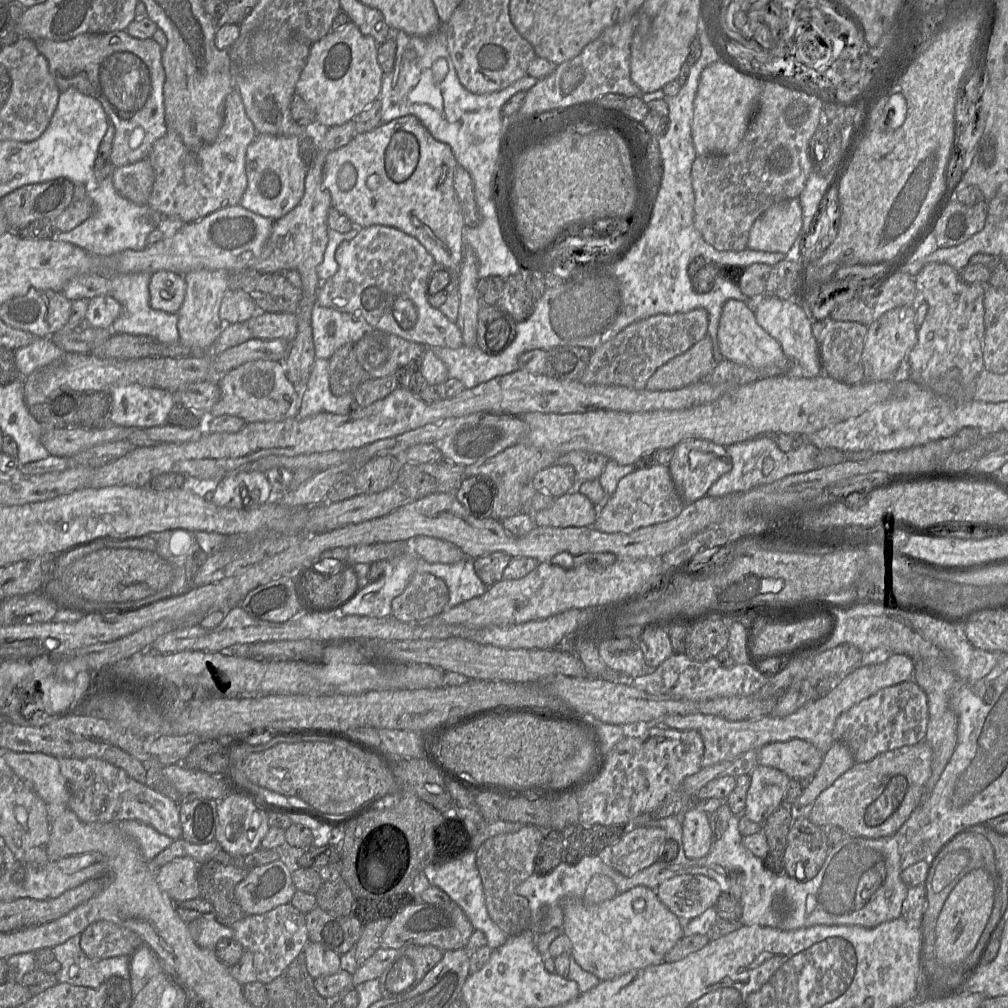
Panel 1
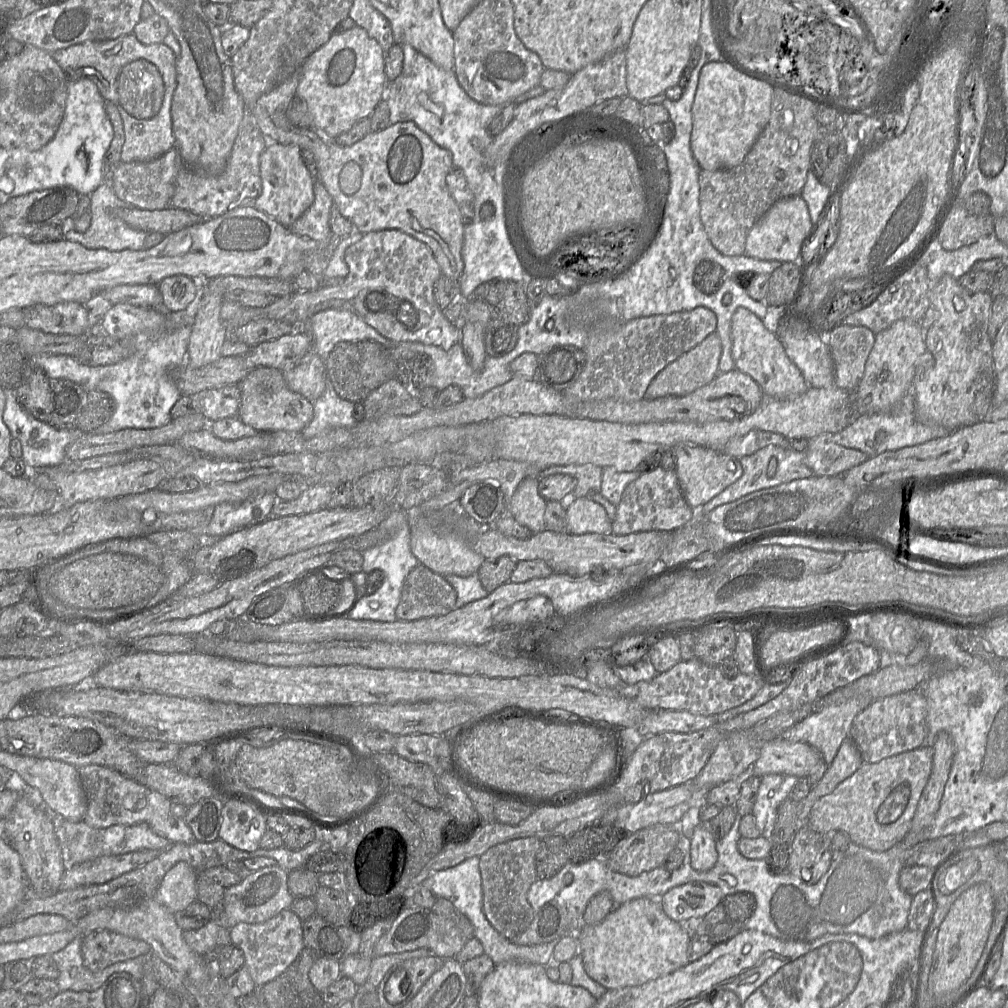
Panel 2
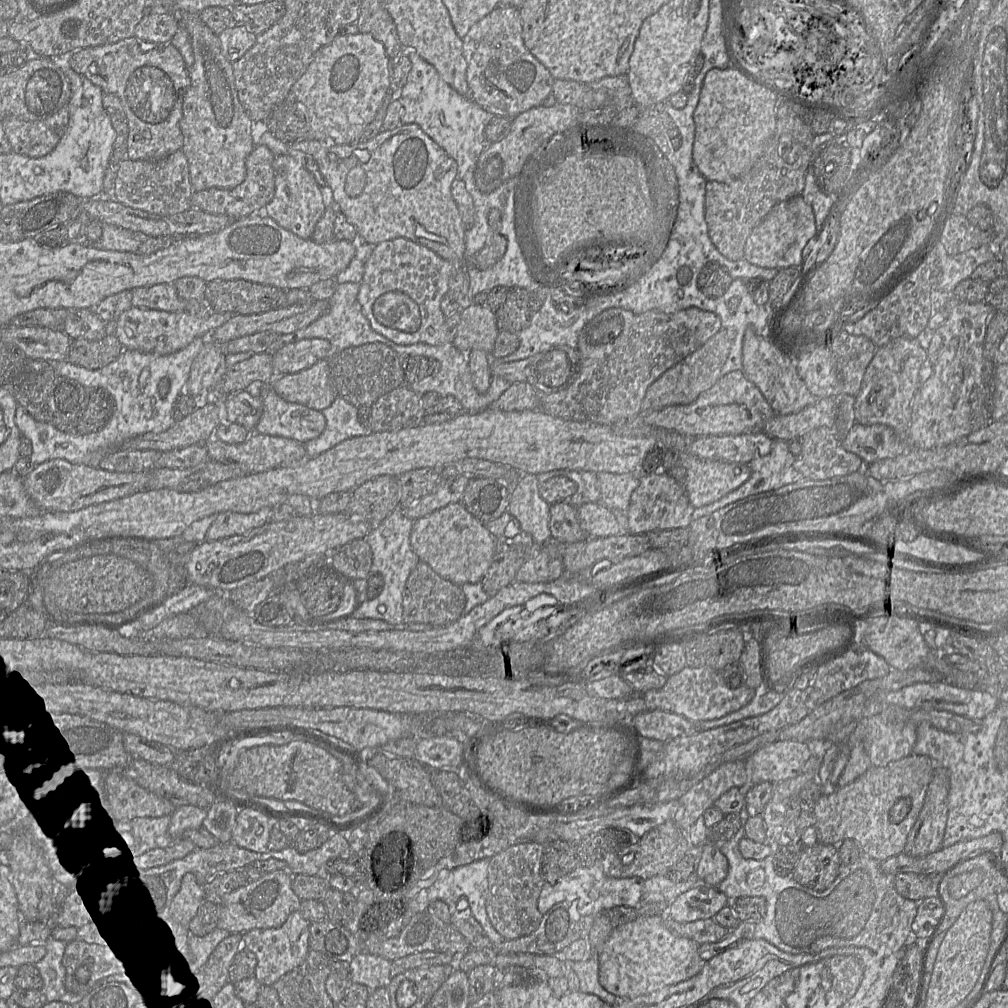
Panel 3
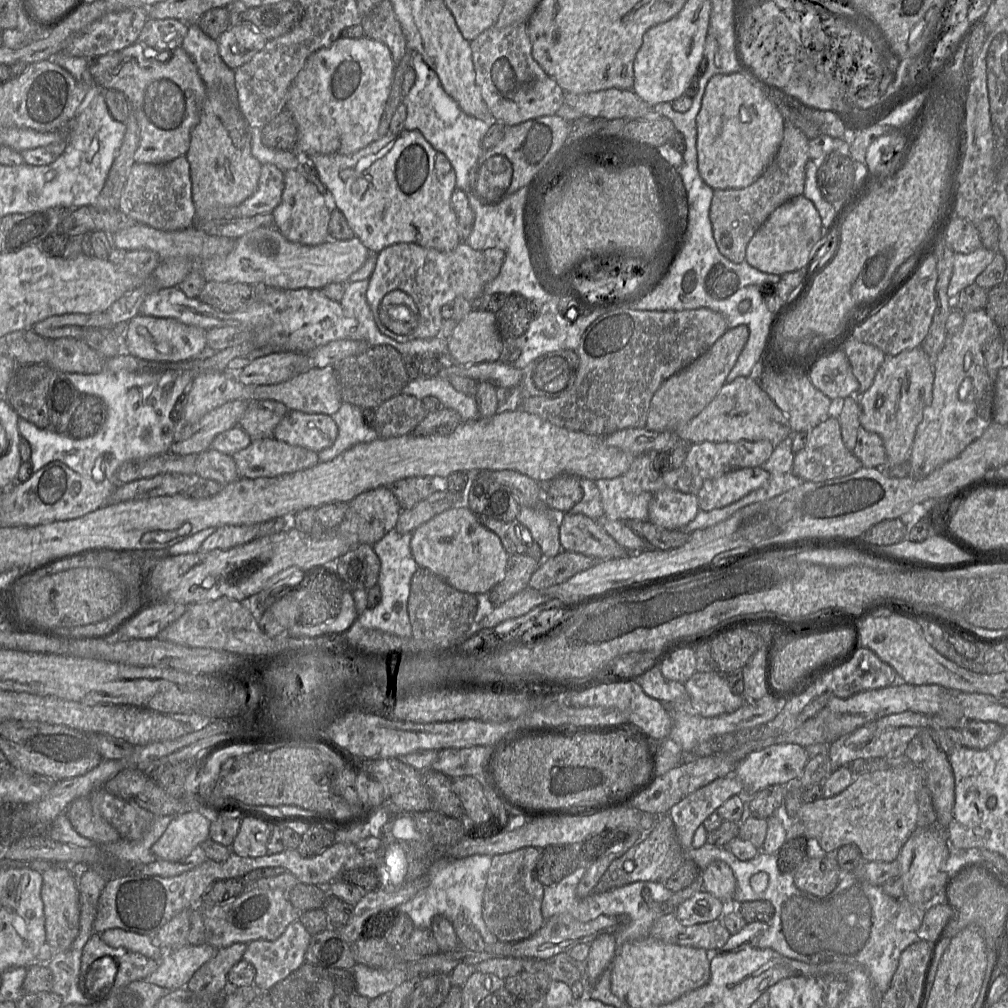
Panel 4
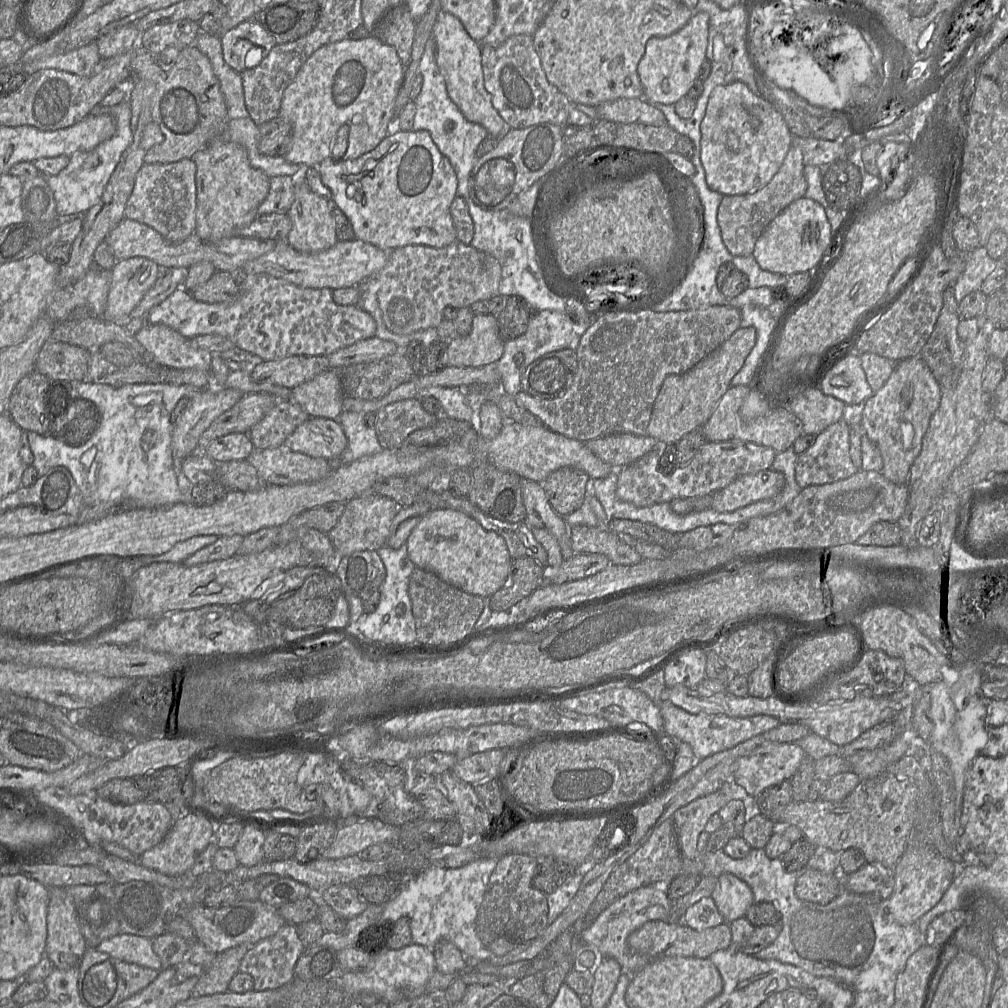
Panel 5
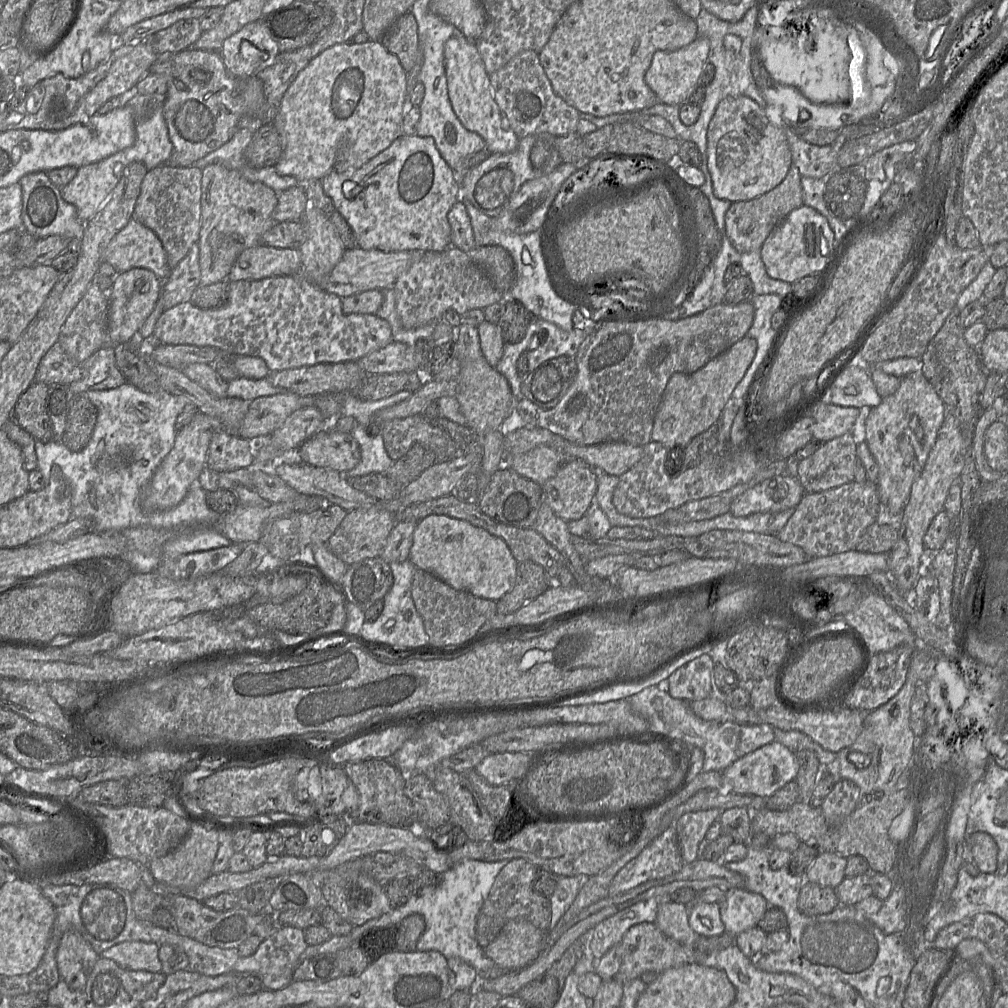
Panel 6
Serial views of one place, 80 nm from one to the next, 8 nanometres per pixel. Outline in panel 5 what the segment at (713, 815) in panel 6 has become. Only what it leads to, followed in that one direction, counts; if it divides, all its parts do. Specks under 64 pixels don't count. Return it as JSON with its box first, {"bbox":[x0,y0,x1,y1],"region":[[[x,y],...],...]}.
{"bbox":[672,781,748,859],"region":[[[733,781],[719,791],[701,796],[679,808],[672,817],[682,855],[688,859],[699,857],[698,839],[710,817],[731,800],[748,797]]]}

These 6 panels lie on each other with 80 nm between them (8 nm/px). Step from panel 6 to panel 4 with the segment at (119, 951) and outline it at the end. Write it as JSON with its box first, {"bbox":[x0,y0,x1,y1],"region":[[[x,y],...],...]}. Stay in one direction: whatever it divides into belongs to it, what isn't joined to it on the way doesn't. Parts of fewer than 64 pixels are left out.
{"bbox":[100,928,162,961],"region":[[[114,928],[100,933],[102,940],[113,948],[124,948],[130,952],[142,954],[150,959],[159,961],[162,950],[154,945],[154,941],[147,935]]]}

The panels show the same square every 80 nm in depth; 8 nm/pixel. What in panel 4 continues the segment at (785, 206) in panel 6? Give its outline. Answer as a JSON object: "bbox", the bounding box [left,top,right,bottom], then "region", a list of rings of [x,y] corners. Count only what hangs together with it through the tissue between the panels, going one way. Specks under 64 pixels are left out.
{"bbox":[709,122,809,263],"region":[[[785,122],[783,139],[776,155],[751,185],[738,189],[714,190],[709,218],[714,240],[723,256],[734,263],[745,260],[749,241],[770,214],[791,198],[803,194],[808,160],[809,139],[801,130]]]}

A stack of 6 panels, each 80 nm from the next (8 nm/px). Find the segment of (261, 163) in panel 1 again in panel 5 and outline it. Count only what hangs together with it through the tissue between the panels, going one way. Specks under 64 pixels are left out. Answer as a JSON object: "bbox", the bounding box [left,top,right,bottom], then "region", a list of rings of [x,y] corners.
{"bbox":[287,181,337,253],"region":[[[306,181],[294,182],[294,201],[287,212],[291,230],[287,241],[302,253],[315,253],[333,247],[337,242],[333,203],[315,194]]]}

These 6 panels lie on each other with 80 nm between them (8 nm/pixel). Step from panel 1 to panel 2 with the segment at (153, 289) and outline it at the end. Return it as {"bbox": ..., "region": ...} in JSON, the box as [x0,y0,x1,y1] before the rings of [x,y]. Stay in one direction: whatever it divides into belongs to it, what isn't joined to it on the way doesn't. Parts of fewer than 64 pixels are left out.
{"bbox":[157,275,196,312],"region":[[[184,275],[164,278],[157,285],[162,306],[171,312],[184,310],[196,297],[196,280]]]}

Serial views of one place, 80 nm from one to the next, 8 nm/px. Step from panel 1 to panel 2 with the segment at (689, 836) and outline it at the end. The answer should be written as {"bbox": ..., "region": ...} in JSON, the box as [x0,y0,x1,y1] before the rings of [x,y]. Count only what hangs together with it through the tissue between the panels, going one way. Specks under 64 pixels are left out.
{"bbox":[690,823,718,871],"region":[[[704,823],[699,824],[690,839],[691,866],[697,871],[712,869],[718,859],[715,839]]]}

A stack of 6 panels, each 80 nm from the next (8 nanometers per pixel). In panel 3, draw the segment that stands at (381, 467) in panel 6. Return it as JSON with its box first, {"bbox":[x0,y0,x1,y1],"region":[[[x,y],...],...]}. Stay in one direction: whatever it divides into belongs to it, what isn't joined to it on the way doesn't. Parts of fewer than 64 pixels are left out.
{"bbox":[303,396,372,457],"region":[[[339,396],[321,413],[326,419],[326,428],[319,437],[303,444],[308,457],[317,457],[344,440],[372,432],[360,423],[357,407]]]}

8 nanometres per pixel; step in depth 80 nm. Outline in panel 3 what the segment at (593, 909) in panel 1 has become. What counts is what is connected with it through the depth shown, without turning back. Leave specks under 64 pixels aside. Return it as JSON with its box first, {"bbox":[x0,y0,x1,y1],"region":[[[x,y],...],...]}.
{"bbox":[597,915,706,999],"region":[[[661,915],[641,916],[613,929],[597,953],[599,982],[618,999],[633,999],[699,974],[706,961],[699,955],[699,944],[673,933]]]}

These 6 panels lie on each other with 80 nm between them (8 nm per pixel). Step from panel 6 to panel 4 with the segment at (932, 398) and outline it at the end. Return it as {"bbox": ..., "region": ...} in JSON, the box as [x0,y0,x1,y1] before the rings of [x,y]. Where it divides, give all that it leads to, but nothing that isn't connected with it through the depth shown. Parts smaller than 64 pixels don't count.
{"bbox":[860,347,933,466],"region":[[[922,347],[905,350],[894,356],[886,355],[872,385],[860,394],[860,424],[882,438],[888,466],[909,461],[917,427],[923,419],[925,408],[932,400],[933,360]]]}

